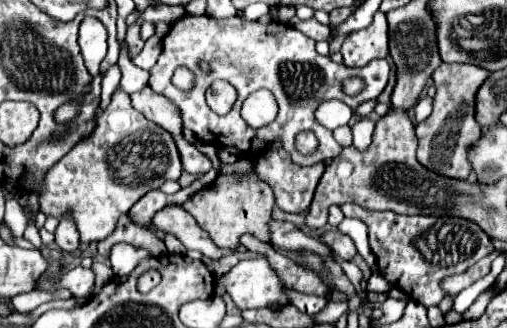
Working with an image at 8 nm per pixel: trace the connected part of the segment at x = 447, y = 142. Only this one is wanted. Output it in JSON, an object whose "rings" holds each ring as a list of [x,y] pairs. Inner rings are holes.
{"rings":[[[441,64],[433,72],[433,82],[437,88],[437,94],[433,98],[433,112],[427,120],[417,124],[417,160],[429,170],[435,170],[441,176],[467,180],[471,174],[471,164],[467,162],[467,144],[479,136],[481,126],[475,122],[475,92],[479,90],[479,84],[489,76],[487,70],[475,68],[471,64]]]}

